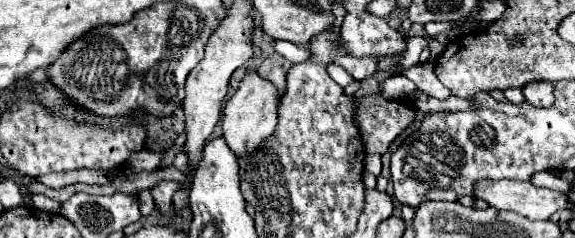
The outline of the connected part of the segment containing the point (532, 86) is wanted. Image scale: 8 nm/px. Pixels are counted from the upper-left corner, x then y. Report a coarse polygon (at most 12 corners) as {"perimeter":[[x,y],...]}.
{"perimeter":[[527,83],[521,91],[533,107],[551,107],[553,85]]}

